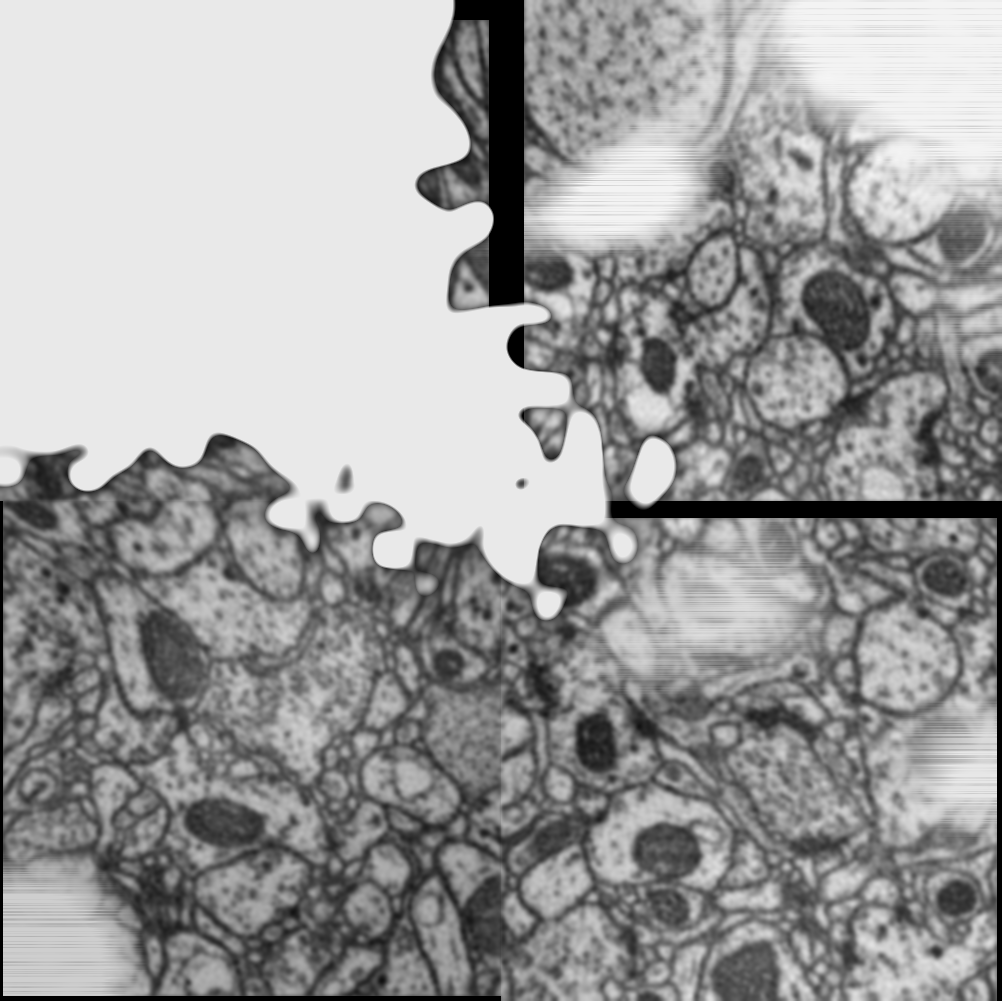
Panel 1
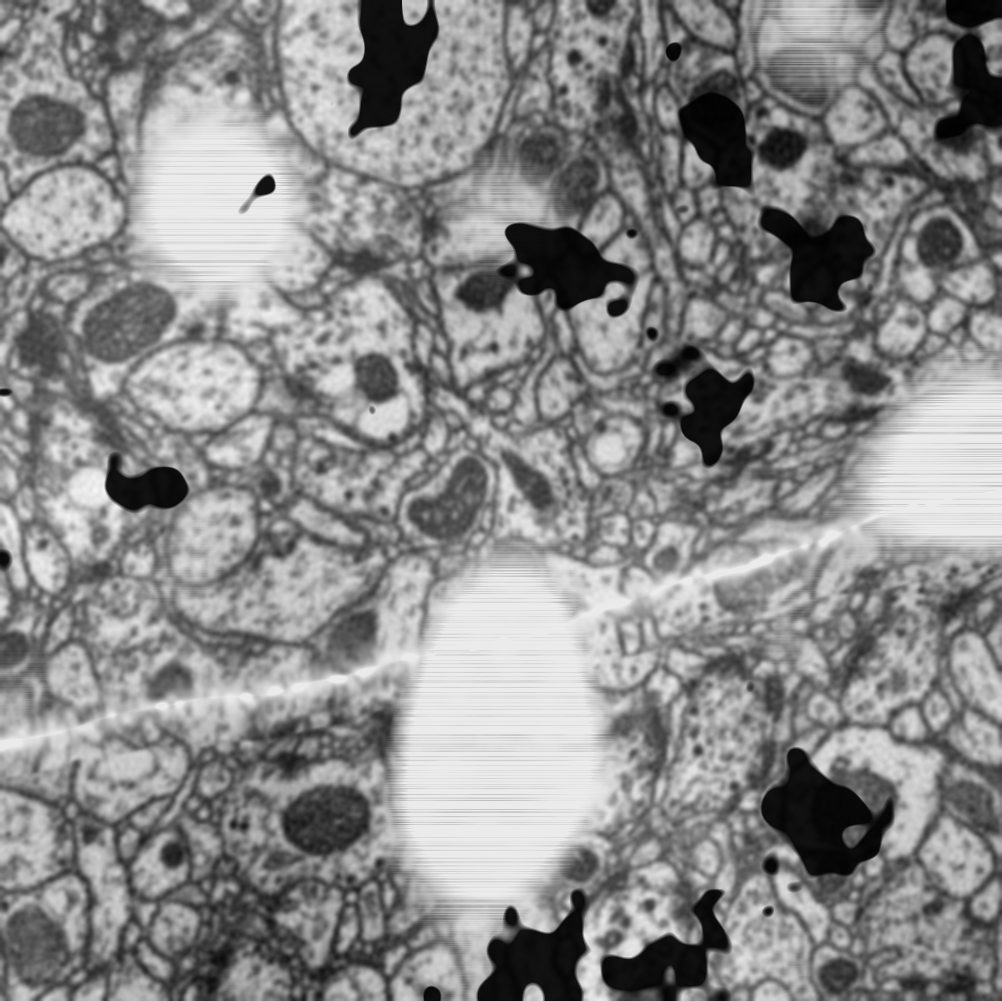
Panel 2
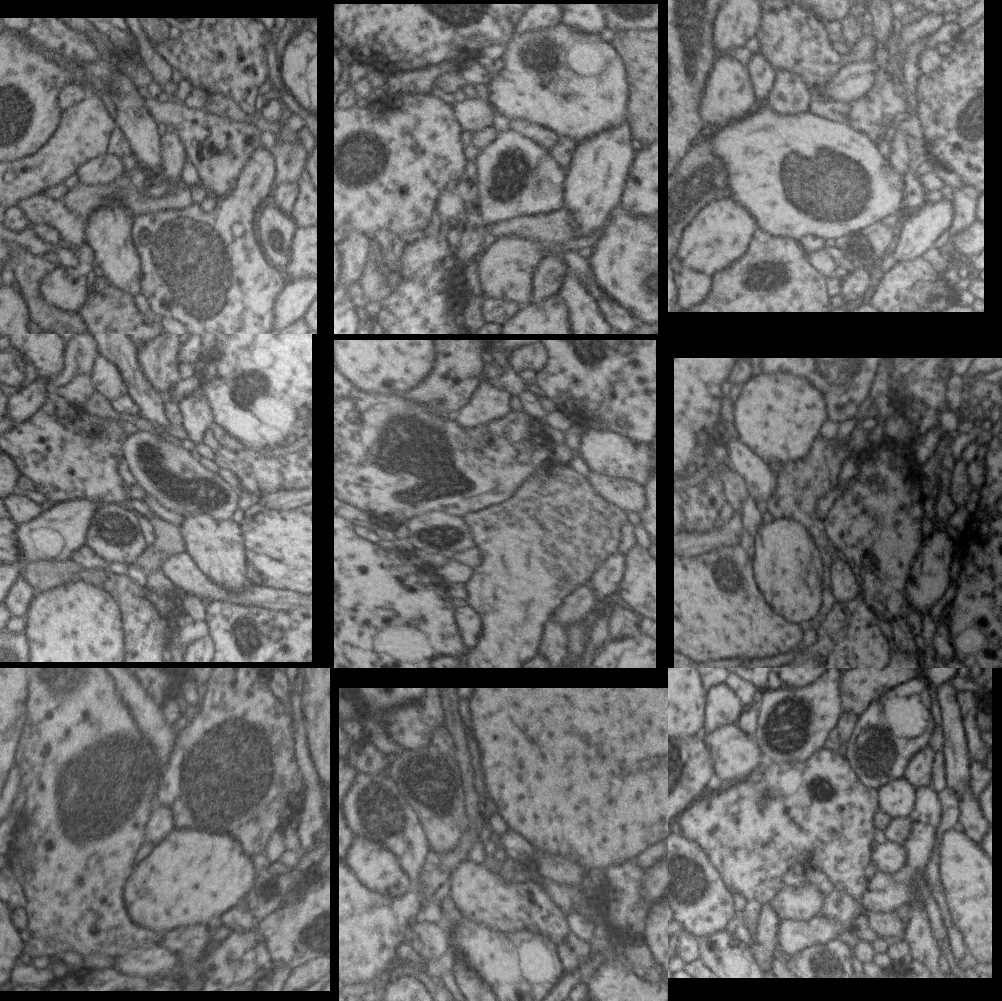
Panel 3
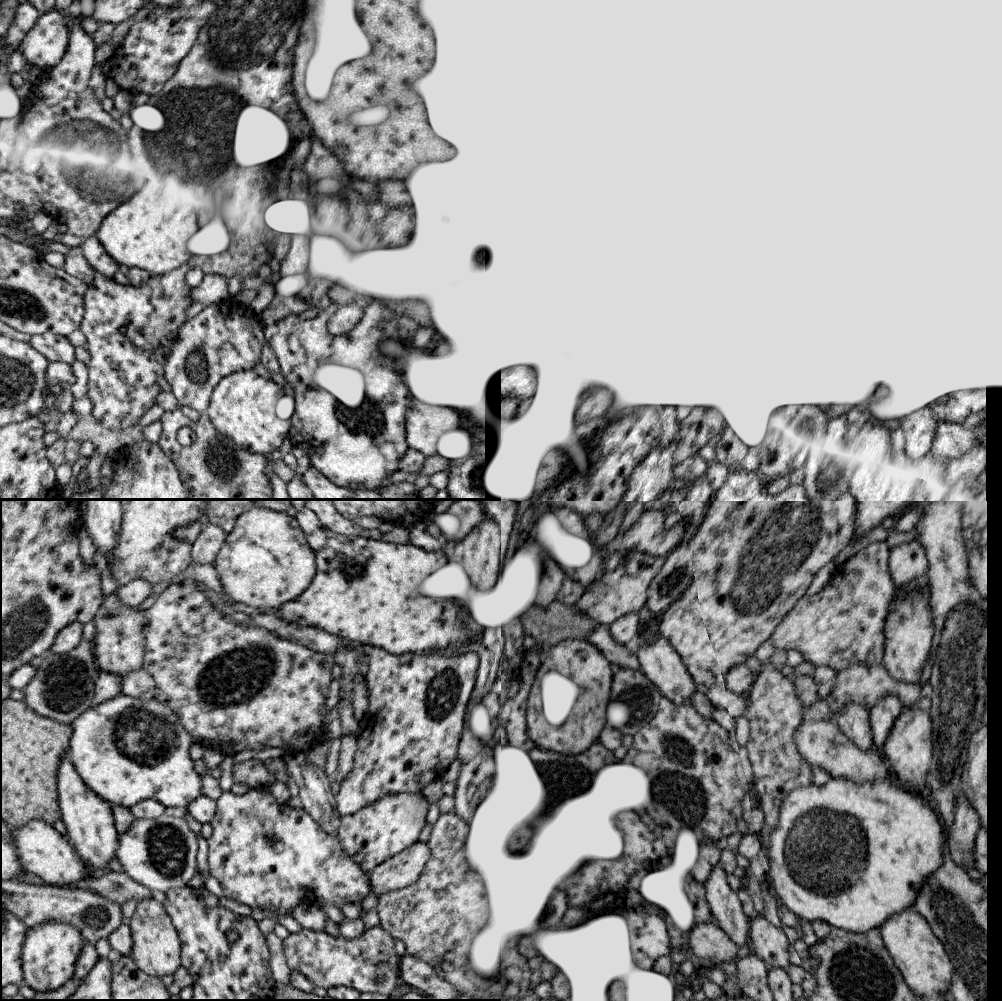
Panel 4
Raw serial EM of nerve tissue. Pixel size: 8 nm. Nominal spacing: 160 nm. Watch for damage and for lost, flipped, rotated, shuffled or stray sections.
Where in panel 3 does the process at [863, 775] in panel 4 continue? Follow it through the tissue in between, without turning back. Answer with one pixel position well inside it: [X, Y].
[854, 82]

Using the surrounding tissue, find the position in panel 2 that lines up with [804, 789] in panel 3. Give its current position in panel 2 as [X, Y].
[804, 151]

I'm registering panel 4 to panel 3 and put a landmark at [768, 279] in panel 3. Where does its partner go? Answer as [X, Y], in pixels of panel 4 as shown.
[858, 975]

